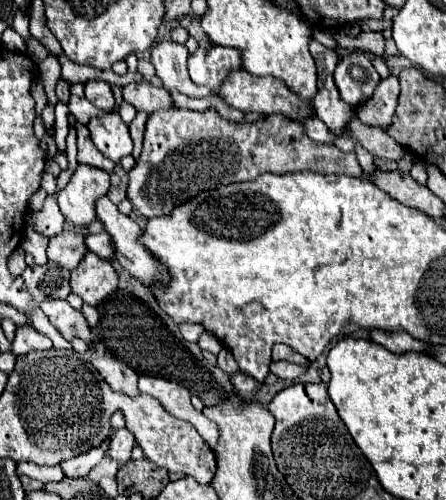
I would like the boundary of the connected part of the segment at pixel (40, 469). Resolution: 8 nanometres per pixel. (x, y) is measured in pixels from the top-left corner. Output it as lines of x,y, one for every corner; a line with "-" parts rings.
17,462
17,474
19,476
31,476
43,484
47,482
55,482
55,480
63,480
65,474
59,466
37,466
37,464
31,464
31,462

